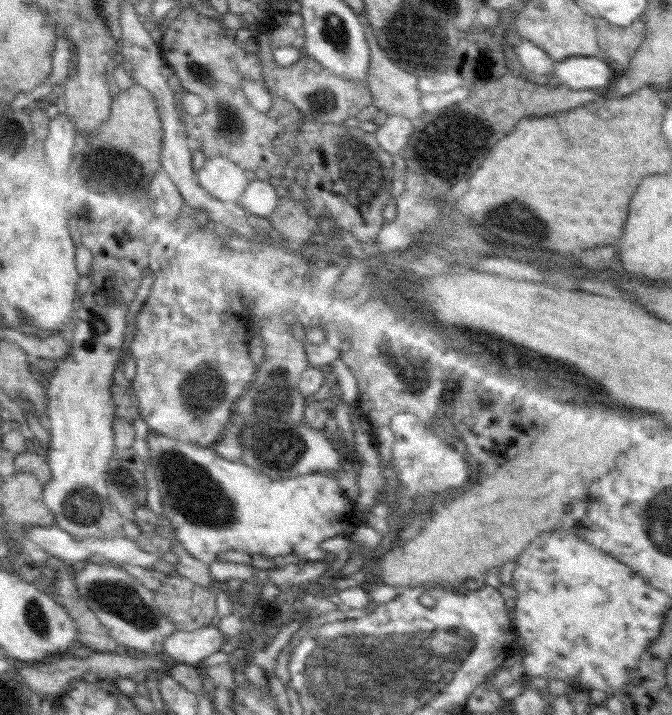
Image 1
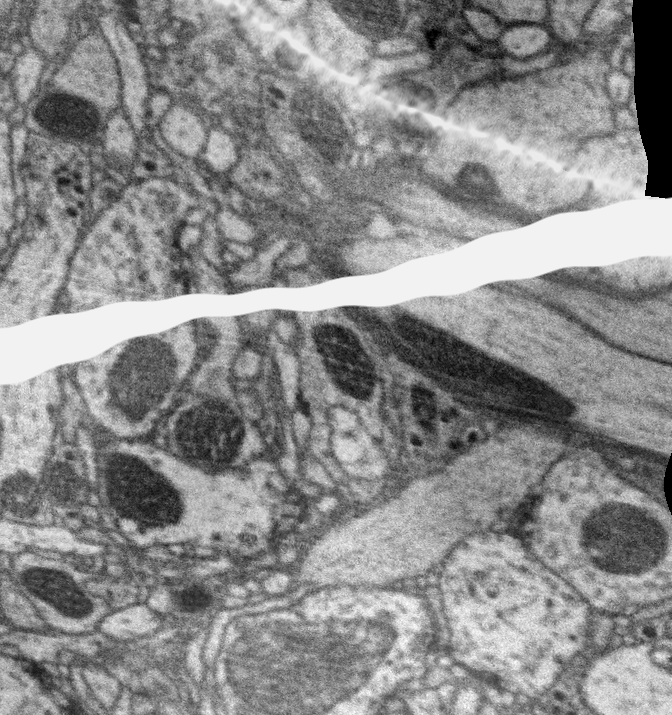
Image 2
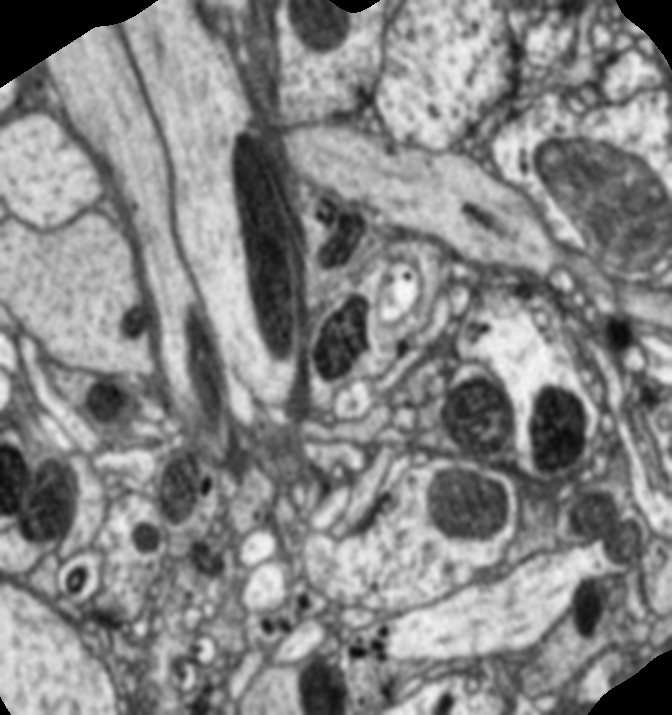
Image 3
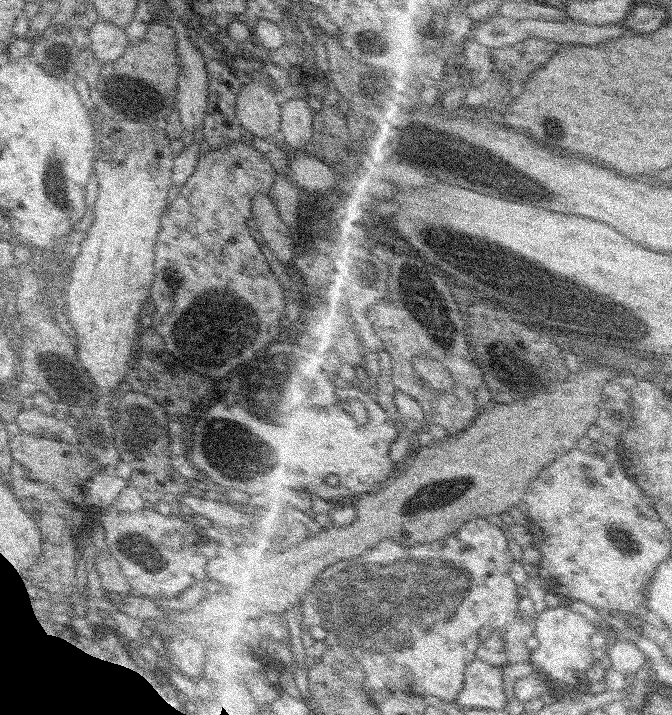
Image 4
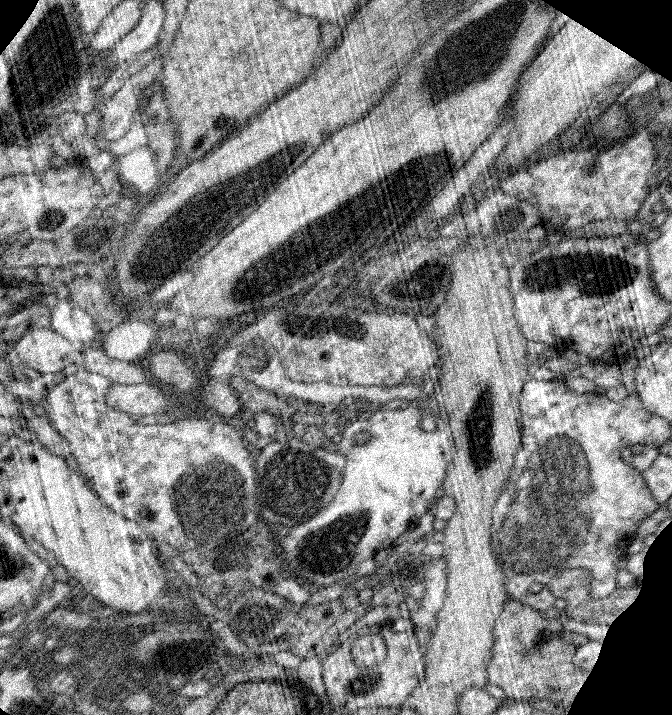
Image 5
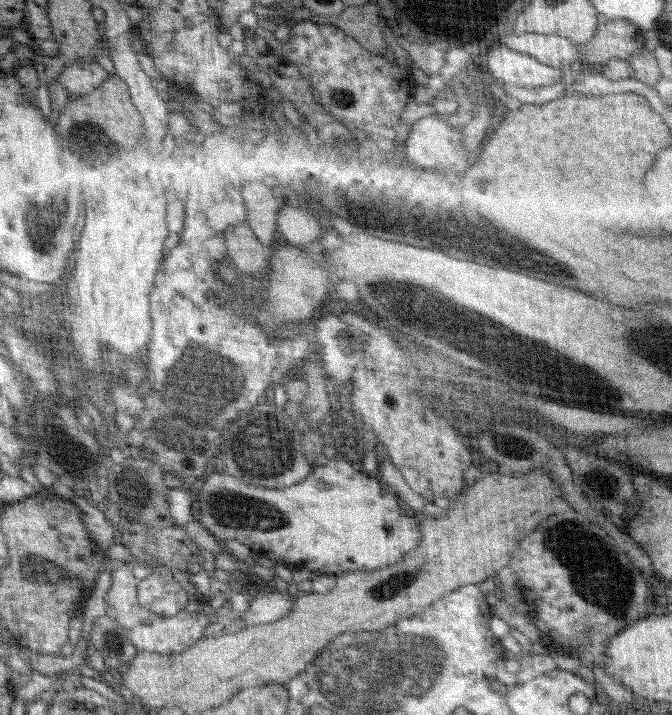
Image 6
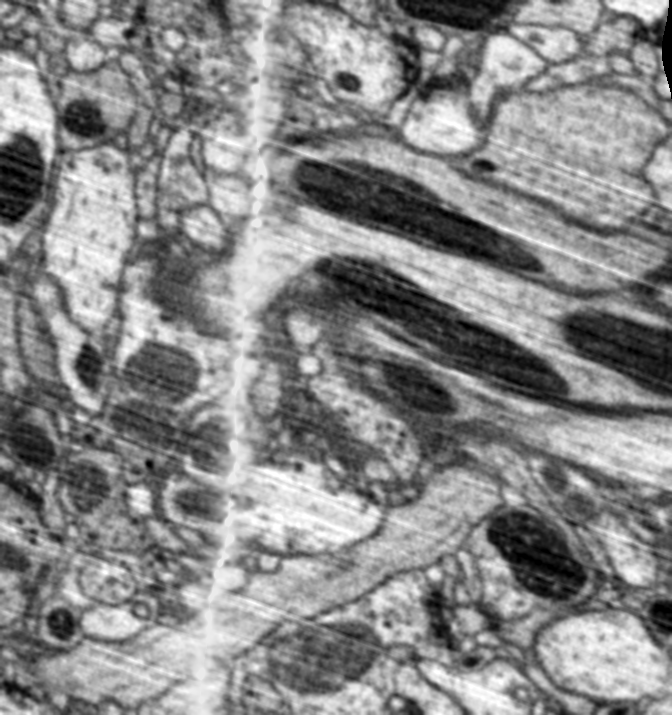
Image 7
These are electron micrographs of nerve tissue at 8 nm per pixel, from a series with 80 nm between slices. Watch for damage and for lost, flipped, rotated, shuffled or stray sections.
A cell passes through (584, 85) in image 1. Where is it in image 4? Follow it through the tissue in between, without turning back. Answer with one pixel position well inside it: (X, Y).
(615, 5)

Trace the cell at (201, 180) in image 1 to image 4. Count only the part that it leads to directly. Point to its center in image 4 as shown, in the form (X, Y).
(259, 112)

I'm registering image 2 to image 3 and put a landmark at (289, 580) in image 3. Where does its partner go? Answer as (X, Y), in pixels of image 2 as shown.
(175, 151)

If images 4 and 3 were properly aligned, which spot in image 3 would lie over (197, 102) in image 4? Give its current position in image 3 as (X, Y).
(286, 645)

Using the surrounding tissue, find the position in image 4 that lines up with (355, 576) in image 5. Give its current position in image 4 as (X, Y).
(228, 489)

